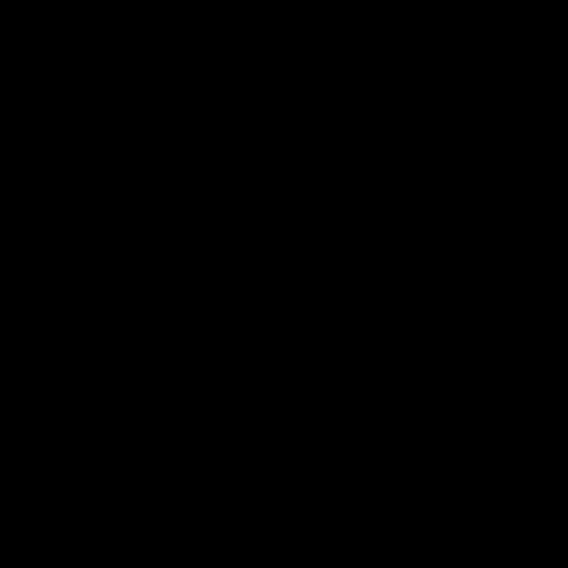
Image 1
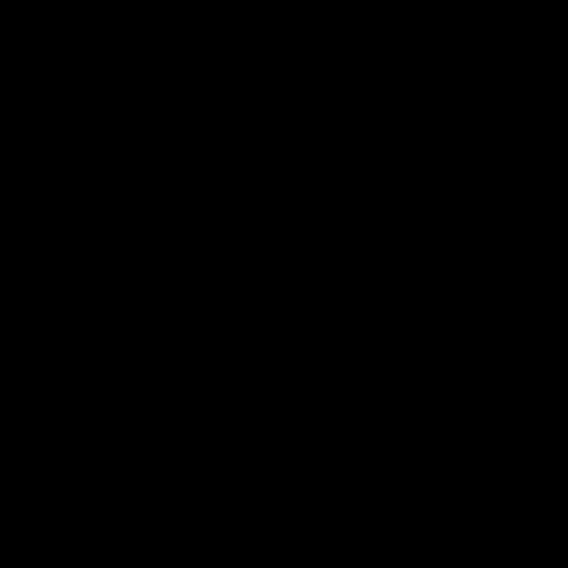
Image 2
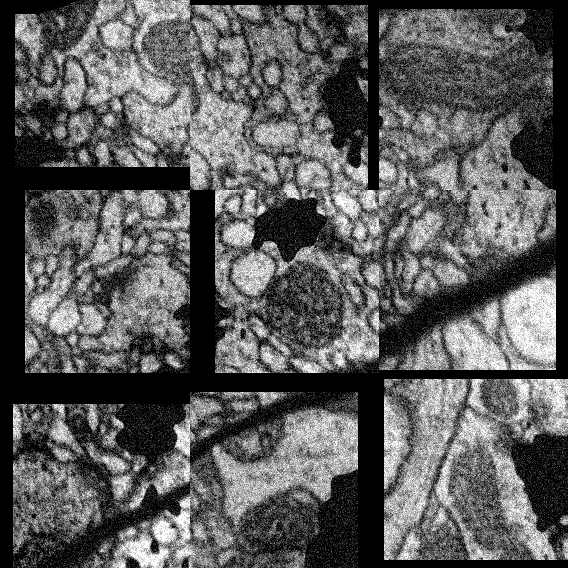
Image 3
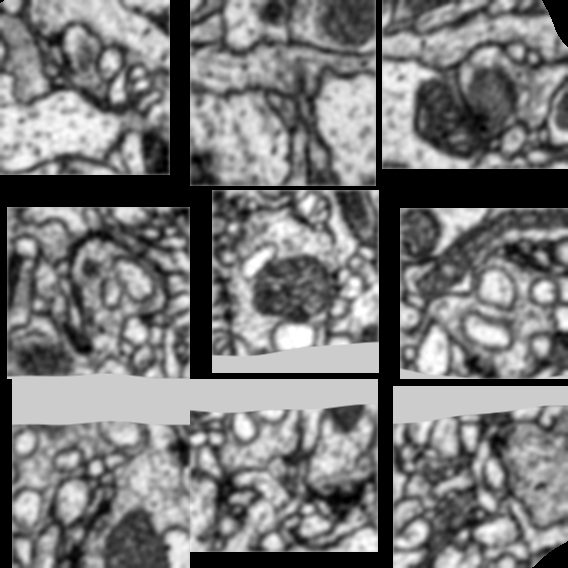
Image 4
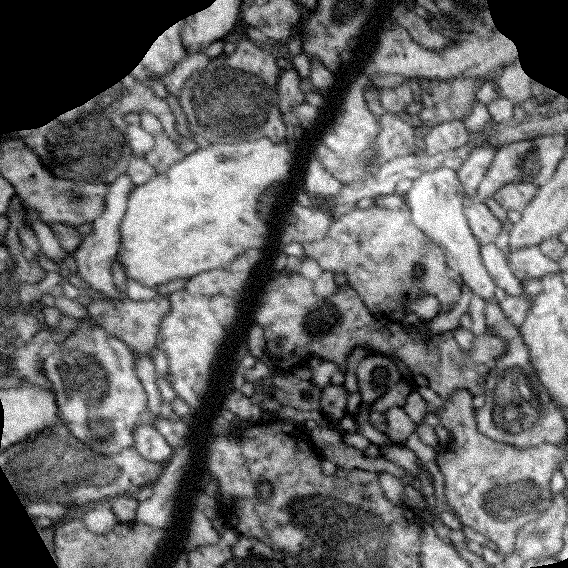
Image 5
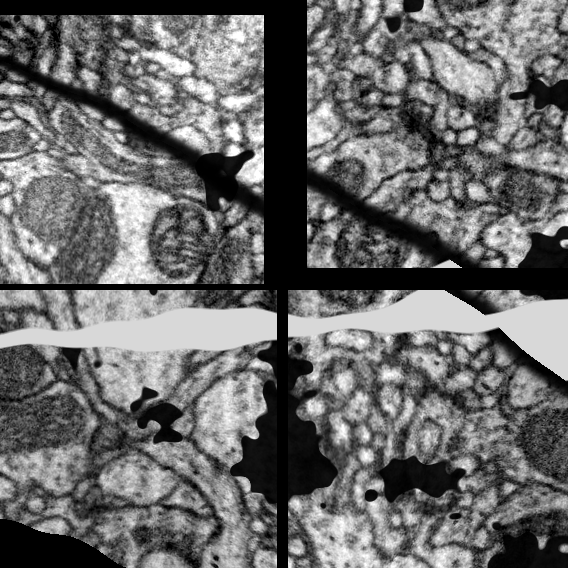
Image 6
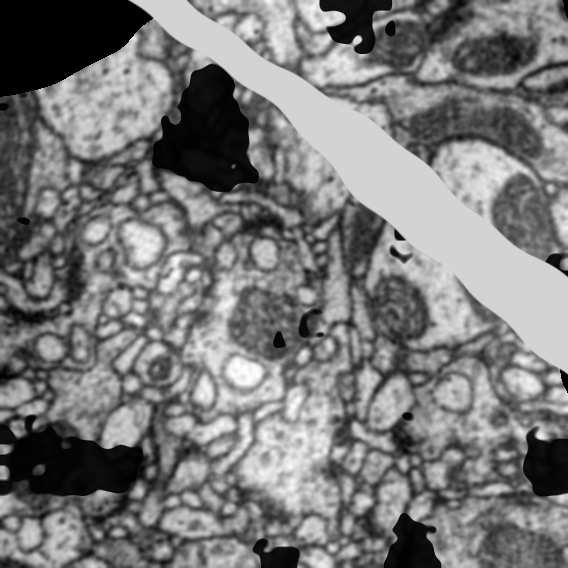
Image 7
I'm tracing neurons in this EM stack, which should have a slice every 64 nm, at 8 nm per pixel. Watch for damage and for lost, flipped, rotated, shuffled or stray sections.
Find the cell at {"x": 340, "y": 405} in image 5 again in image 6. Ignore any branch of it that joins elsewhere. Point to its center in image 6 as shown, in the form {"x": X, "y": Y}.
{"x": 434, "y": 365}

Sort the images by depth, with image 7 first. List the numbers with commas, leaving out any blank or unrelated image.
7, 3, 4, 6, 5

